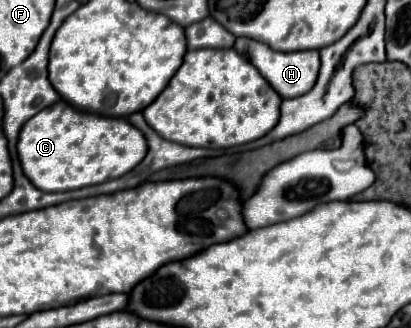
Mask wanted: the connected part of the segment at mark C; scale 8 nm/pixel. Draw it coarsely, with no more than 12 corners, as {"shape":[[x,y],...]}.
{"shape":[[64,100],[18,142],[42,192],[102,184],[146,156],[126,118]]}

